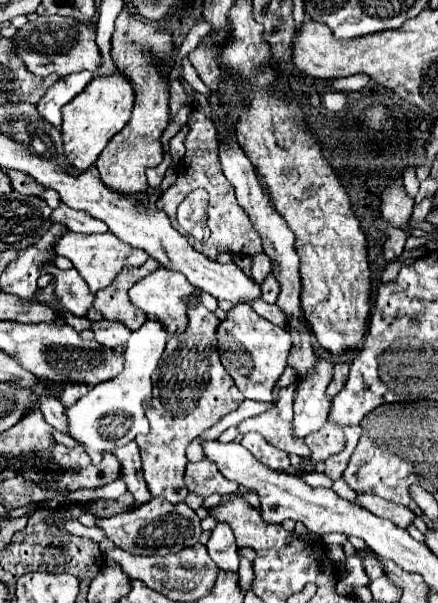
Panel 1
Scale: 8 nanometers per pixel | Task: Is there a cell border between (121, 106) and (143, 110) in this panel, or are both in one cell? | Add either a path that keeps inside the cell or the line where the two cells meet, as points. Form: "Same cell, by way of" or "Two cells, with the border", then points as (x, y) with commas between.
Two cells, with the border (118, 134), (121, 133), (121, 131), (125, 129), (127, 125), (129, 125), (131, 113), (135, 102), (134, 89), (131, 89), (131, 84), (127, 80)

